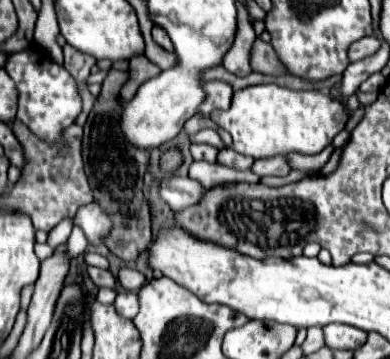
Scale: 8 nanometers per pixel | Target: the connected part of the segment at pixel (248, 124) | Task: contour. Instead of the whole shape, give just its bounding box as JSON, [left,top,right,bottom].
[211,84,349,158]

